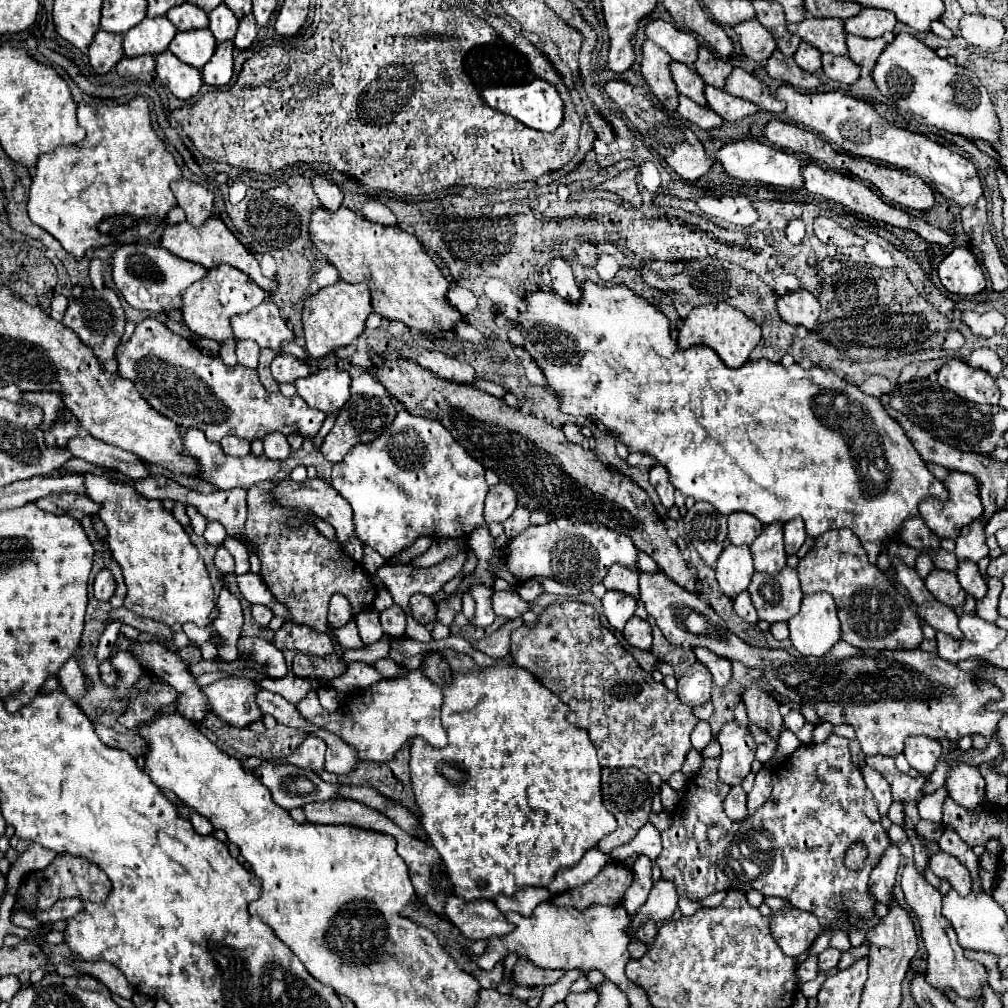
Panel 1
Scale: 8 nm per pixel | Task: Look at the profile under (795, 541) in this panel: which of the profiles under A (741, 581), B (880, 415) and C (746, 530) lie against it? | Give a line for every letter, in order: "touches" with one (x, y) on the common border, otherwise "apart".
A: apart
B: touches (803, 523)
C: apart

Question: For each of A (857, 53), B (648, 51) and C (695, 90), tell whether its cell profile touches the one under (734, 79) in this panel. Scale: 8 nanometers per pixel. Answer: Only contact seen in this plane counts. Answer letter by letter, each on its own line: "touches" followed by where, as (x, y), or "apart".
A: apart
B: apart
C: apart

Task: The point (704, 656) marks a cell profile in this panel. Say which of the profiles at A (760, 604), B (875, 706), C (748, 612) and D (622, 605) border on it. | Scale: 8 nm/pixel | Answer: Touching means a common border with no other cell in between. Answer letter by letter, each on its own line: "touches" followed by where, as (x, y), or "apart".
A: apart
B: touches (713, 652)
C: apart
D: apart

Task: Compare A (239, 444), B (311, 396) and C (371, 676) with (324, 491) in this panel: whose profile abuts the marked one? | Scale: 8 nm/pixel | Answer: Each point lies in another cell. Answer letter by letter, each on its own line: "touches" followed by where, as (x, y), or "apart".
A: apart
B: apart
C: apart

